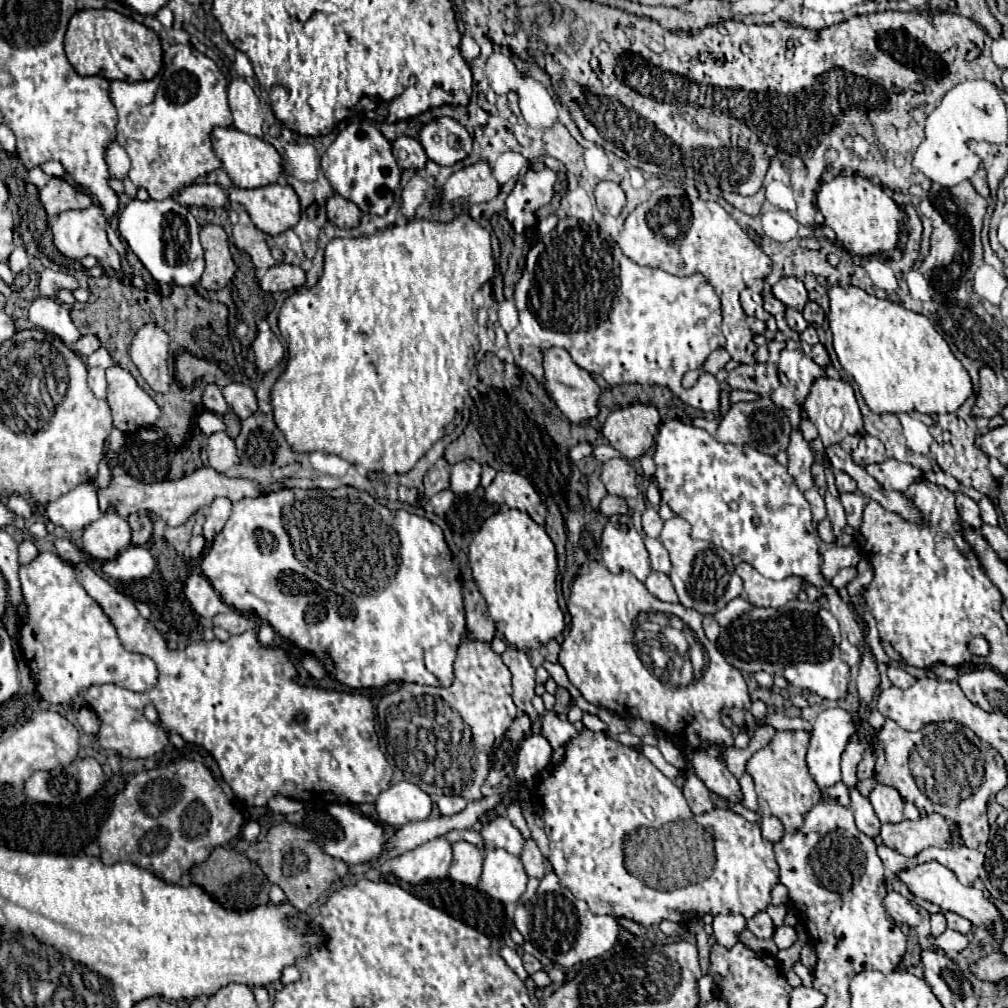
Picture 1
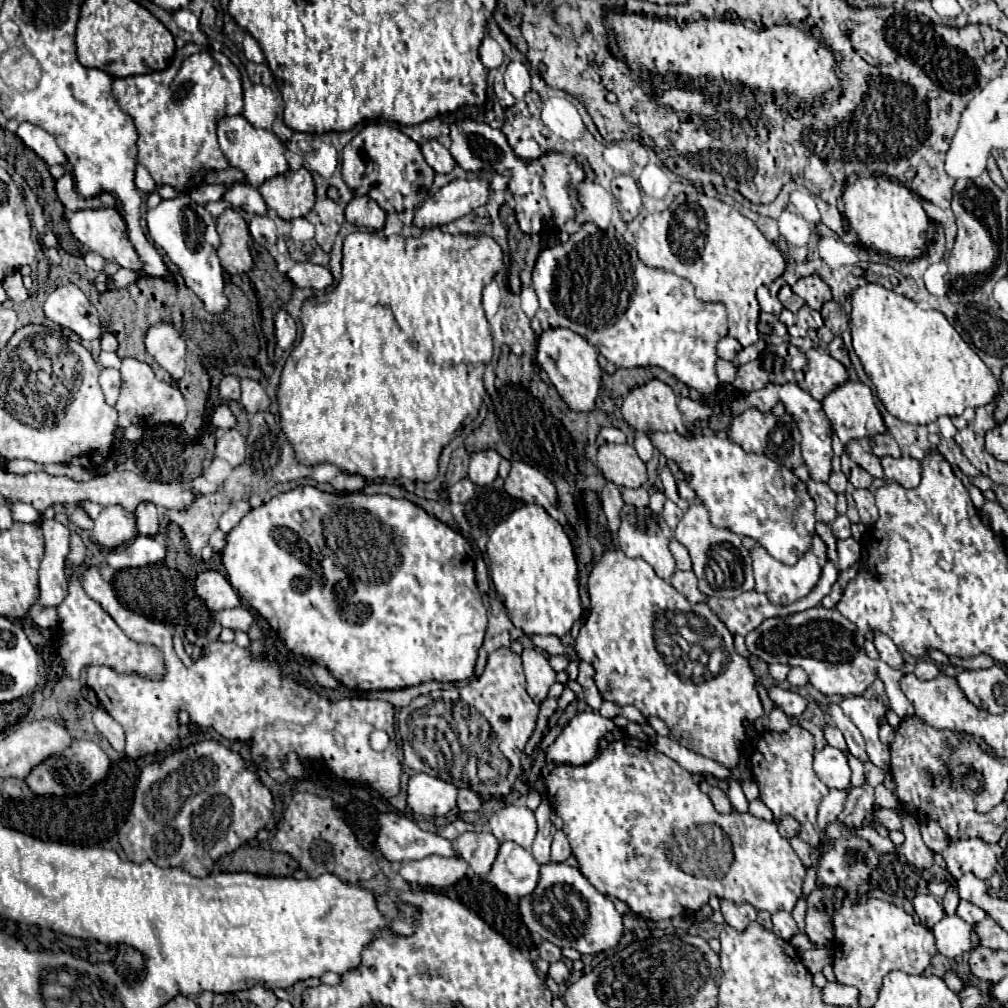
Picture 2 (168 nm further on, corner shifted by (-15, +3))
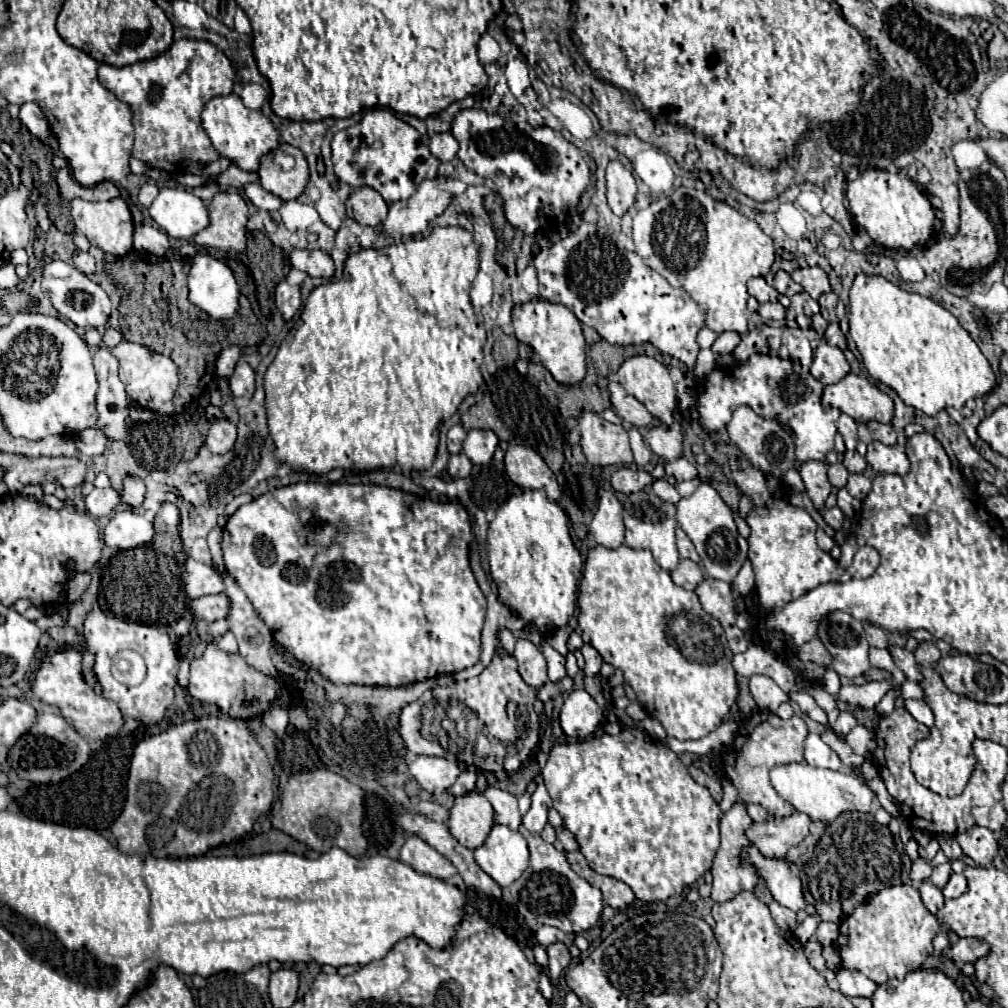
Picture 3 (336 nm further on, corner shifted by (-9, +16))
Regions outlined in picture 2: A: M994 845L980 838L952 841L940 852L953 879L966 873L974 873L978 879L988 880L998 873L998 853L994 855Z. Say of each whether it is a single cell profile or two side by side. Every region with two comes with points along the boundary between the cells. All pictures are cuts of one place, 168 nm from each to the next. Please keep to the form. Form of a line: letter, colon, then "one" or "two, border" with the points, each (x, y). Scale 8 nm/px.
A: one

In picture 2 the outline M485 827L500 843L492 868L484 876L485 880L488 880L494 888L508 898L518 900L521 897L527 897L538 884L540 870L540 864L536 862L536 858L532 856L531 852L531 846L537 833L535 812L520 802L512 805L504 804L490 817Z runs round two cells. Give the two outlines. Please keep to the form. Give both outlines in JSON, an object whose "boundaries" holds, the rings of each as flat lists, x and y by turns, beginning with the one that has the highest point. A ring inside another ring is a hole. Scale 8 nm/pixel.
{"boundaries":[[[520,802,504,804,490,817,485,827,500,844,504,841,514,841,526,850,531,850,537,833,535,812]],[[504,841,484,878,500,893,518,900,527,897,536,888,539,870,540,864,532,856,531,850,523,849,514,841]]]}

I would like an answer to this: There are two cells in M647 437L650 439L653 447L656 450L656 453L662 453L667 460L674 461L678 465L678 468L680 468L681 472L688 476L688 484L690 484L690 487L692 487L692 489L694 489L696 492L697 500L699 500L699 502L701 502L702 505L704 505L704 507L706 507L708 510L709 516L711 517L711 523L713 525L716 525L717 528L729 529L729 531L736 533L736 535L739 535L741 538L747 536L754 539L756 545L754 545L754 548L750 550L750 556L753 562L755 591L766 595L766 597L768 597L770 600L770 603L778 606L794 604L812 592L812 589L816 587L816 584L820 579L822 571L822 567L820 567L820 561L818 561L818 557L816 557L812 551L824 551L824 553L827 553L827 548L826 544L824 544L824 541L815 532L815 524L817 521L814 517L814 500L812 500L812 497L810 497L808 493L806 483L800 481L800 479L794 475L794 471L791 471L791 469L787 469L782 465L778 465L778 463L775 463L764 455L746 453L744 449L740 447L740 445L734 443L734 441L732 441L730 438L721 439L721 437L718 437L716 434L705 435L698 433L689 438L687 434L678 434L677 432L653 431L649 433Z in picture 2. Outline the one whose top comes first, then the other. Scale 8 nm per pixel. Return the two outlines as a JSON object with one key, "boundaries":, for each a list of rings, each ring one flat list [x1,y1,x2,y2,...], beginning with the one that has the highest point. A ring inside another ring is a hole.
{"boundaries":[[[653,431,647,436,656,453,662,453,667,460,674,461,681,472,688,476,688,484,696,492,699,502,706,507,711,523,717,528,726,528,739,537,754,539,762,545,774,559,785,565,796,564,804,553,811,548,812,534,815,532,814,500,810,497,806,483,794,475,794,471,778,465,764,455,746,453,740,445,730,438,721,439,716,434,695,434,689,438,687,434,677,432]],[[816,532,812,534,811,548,796,561,796,564,792,565,785,565,774,559,762,545,754,545,754,548,750,550,750,556,753,562,755,591,766,595,770,603,778,606,787,606,798,602,798,600,802,600,816,587,822,571,820,561,818,561,818,557,812,551,824,551,824,553,827,553,826,544,824,544,824,541]]]}

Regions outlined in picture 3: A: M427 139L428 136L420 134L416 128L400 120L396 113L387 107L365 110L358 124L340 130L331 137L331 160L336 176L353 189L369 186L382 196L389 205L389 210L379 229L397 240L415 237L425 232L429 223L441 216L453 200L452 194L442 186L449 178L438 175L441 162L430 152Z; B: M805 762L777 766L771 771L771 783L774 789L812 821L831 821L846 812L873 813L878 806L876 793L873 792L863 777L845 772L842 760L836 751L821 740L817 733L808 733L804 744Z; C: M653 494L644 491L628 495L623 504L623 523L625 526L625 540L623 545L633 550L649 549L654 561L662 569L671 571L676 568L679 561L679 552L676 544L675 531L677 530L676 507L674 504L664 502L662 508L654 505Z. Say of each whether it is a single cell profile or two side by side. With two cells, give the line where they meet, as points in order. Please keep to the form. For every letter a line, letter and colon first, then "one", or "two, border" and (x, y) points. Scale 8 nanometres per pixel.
A: two, border (438, 175), (433, 178), (424, 179), (406, 199), (399, 199), (388, 204)
B: two, border (805, 762), (812, 766), (844, 771)
C: one

